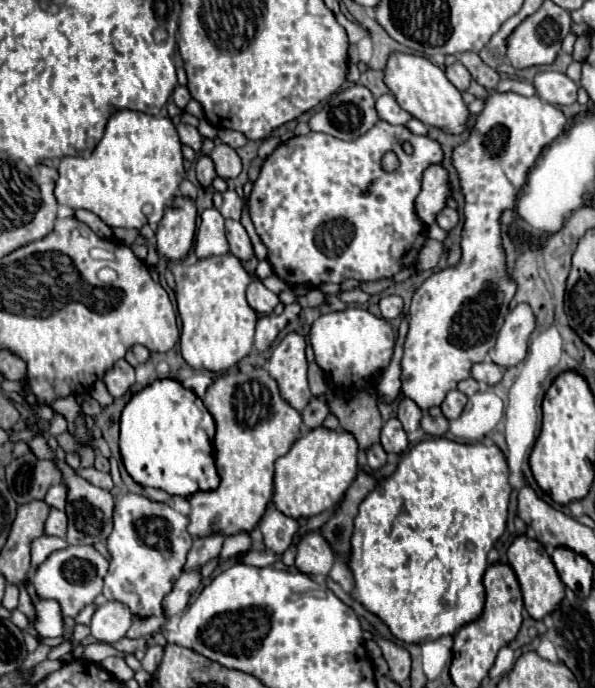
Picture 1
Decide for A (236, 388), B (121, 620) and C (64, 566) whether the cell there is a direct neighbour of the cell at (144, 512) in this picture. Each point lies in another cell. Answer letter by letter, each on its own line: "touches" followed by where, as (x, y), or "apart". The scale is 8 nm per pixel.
A: touches (188, 530)
B: touches (122, 603)
C: touches (104, 578)

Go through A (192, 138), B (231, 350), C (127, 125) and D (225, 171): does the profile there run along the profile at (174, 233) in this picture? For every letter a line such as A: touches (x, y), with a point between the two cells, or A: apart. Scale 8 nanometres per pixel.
A: apart
B: touches (176, 262)
C: touches (165, 209)
D: apart

